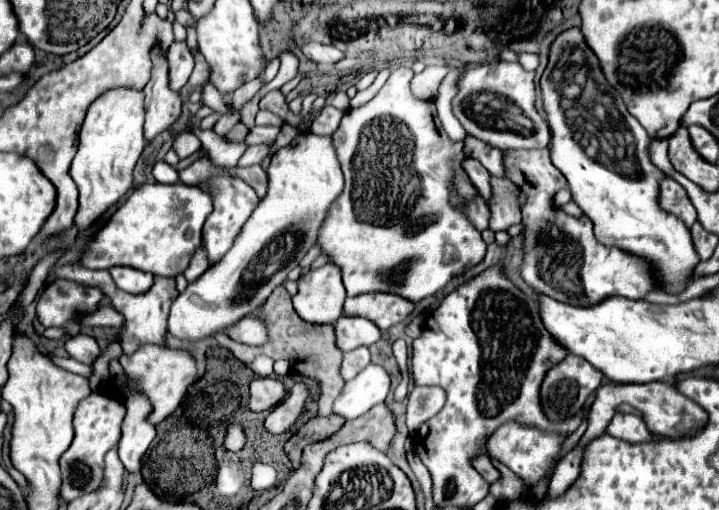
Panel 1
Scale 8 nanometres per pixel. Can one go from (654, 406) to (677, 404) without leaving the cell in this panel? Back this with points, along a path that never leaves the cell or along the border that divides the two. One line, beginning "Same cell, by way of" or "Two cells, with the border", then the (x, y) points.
Same cell, by way of (661, 392)

